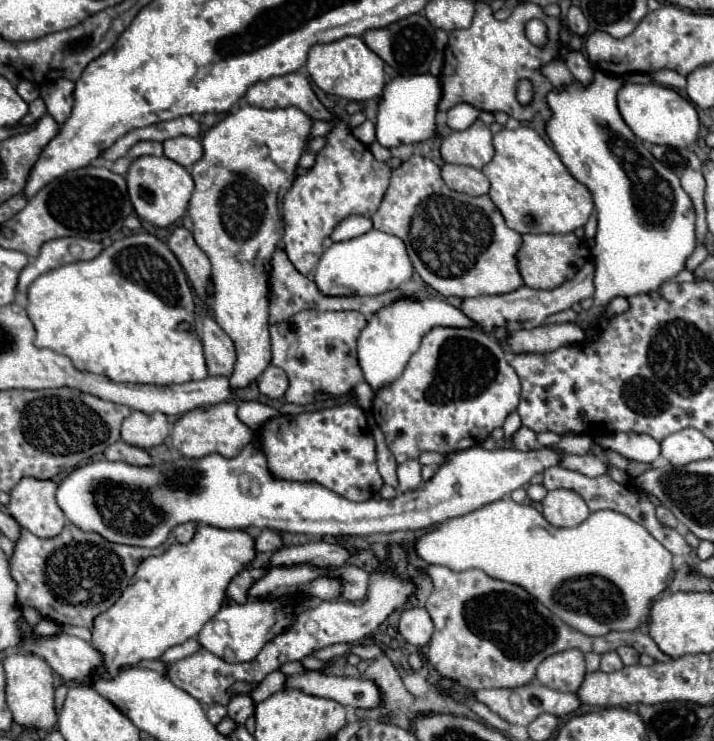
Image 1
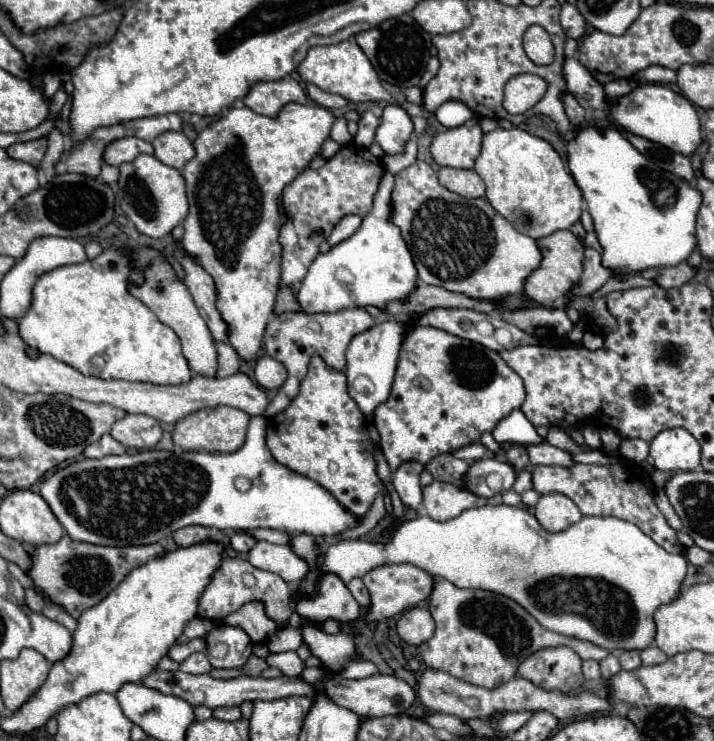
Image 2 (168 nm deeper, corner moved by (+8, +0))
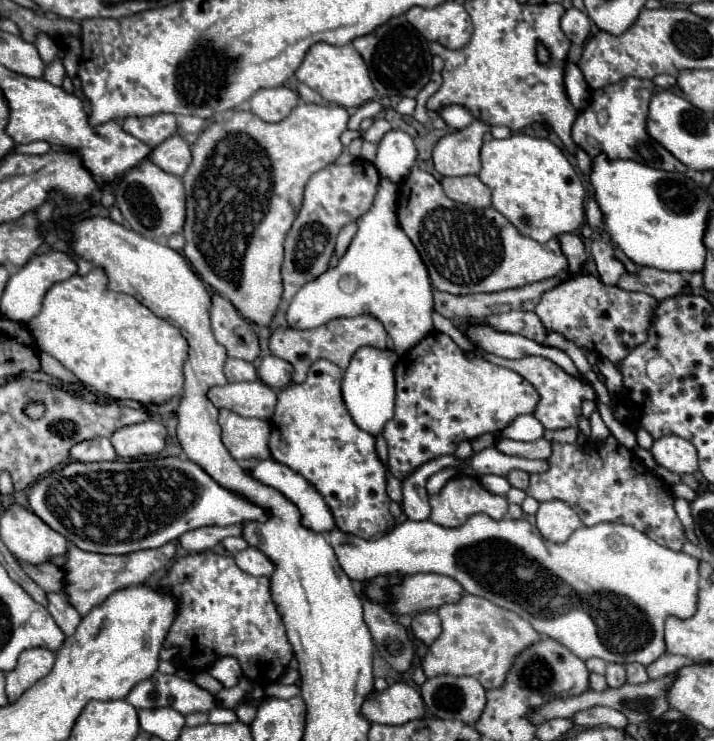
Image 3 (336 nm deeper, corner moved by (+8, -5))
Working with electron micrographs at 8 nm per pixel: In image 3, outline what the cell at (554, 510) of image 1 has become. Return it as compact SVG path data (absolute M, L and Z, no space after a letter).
M561 500L541 502L537 510L537 528L541 536L549 542L565 542L577 528L581 520L577 512Z

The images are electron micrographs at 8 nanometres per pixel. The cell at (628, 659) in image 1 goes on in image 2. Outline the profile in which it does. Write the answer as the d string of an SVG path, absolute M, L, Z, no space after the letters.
M623 651L619 655L619 663L625 671L633 671L637 667L641 667L641 659L639 659L639 651Z

